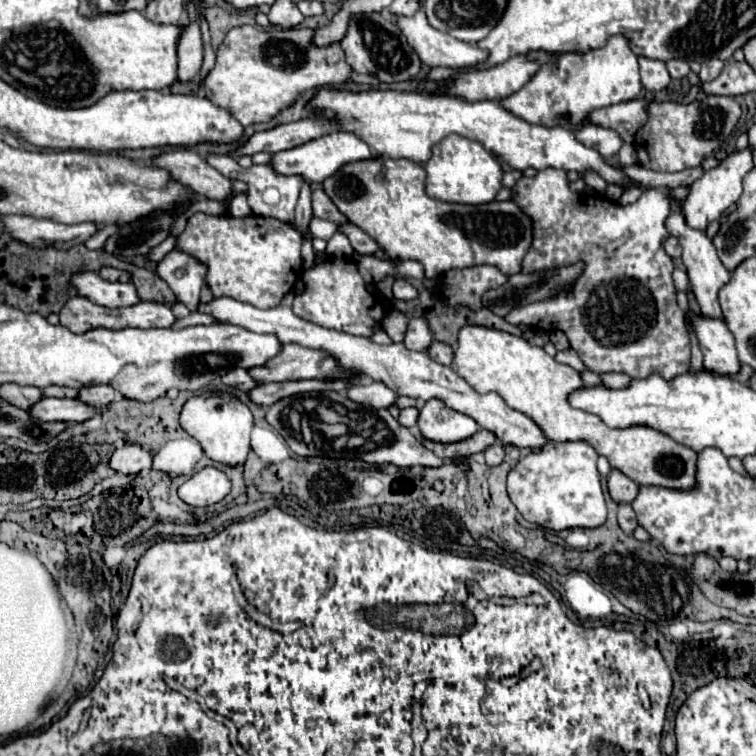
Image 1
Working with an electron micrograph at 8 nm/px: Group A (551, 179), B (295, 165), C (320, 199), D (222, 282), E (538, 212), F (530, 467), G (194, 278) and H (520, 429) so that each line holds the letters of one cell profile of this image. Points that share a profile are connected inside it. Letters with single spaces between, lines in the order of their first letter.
A E
B
C
D
F
G
H

